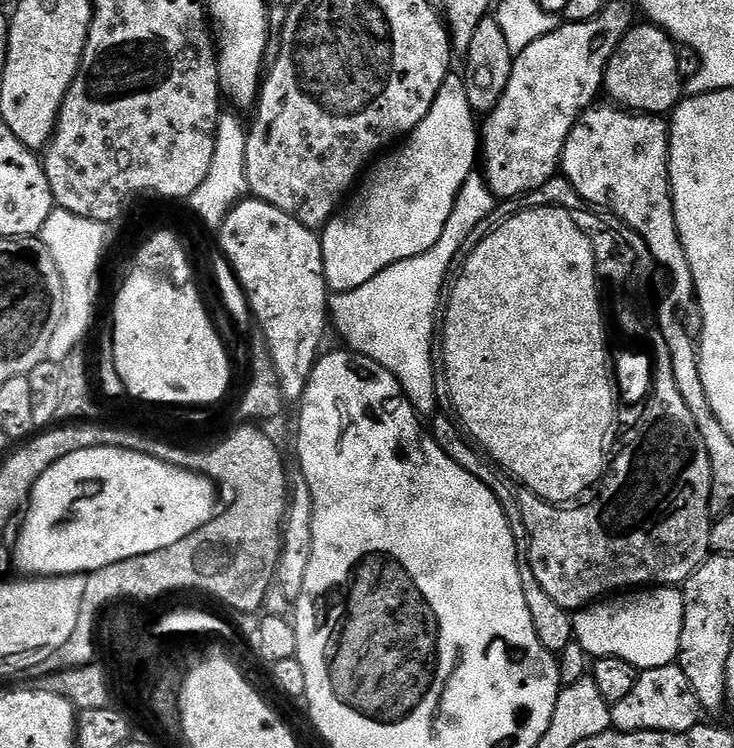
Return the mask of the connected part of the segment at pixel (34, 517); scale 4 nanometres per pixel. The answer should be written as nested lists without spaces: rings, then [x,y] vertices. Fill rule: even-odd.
[[[110,446],[77,450],[60,461],[54,462],[32,488],[27,505],[22,512],[24,521],[20,524],[20,533],[16,536],[12,556],[16,559],[17,566],[24,571],[21,573],[35,578],[37,576],[91,574],[111,564],[124,562],[126,559],[138,558],[142,554],[154,554],[154,550],[166,550],[166,546],[174,546],[174,542],[182,542],[182,538],[194,534],[200,528],[205,528],[211,522],[213,516],[218,512],[216,491],[218,491],[217,485],[208,476],[200,472],[192,472],[190,469],[179,468],[176,465],[168,465],[164,461],[159,461],[158,458],[148,457],[144,453],[136,453],[134,450],[111,448]]]

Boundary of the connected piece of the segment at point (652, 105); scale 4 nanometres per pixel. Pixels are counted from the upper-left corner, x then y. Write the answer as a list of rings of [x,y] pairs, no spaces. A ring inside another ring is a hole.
[[[651,22],[637,23],[622,38],[616,47],[615,54],[610,58],[608,68],[604,71],[604,88],[611,99],[621,108],[627,108],[641,114],[668,114],[675,109],[682,99],[682,80],[680,84],[680,56],[676,53],[678,44],[662,28]]]

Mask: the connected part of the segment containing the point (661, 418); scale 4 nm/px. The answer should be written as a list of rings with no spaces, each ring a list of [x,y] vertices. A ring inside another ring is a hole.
[[[690,406],[654,410],[645,407],[642,416],[646,423],[652,425],[637,438],[636,444],[630,445],[613,464],[611,461],[598,485],[597,496],[589,504],[547,504],[529,488],[520,486],[515,489],[528,535],[526,559],[530,562],[530,570],[534,570],[538,586],[542,586],[542,590],[546,590],[558,606],[579,610],[625,590],[683,585],[710,555],[714,513],[710,506],[712,471],[706,438],[702,438],[702,430],[694,414],[690,414]]]

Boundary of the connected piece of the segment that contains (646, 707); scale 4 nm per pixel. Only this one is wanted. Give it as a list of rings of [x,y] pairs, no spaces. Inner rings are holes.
[[[679,663],[645,668],[627,698],[611,705],[612,728],[617,732],[685,732],[701,723],[702,709]]]

